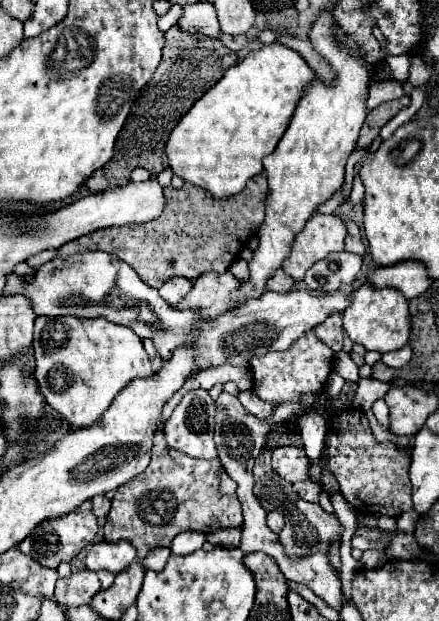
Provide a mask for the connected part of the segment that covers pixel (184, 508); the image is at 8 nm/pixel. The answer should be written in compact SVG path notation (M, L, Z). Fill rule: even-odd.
M158 430L154 434L152 460L148 468L114 492L112 510L104 526L106 542L126 540L136 548L138 556L144 558L148 550L156 546L170 546L172 538L186 530L210 534L220 528L240 528L242 506L236 496L218 492L218 472L220 462L216 460L196 460L178 450L170 450L170 446L166 446L164 432Z

